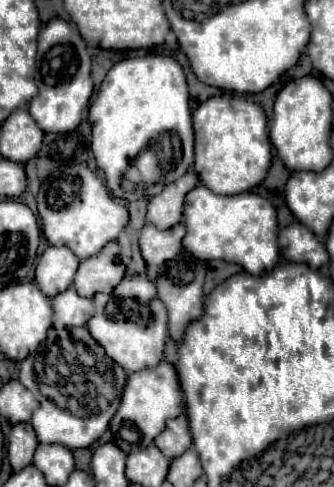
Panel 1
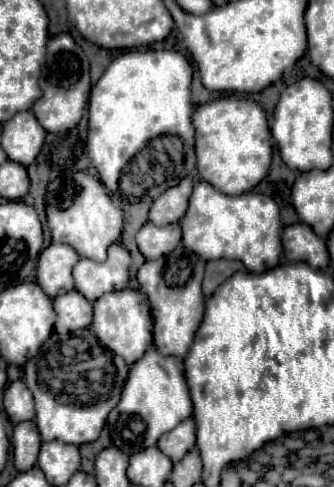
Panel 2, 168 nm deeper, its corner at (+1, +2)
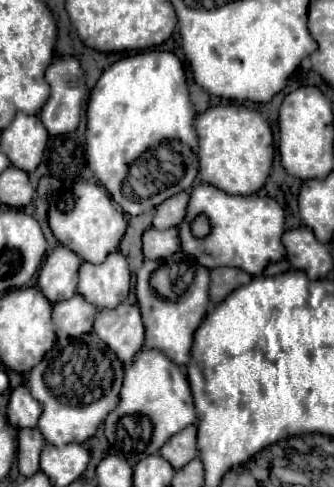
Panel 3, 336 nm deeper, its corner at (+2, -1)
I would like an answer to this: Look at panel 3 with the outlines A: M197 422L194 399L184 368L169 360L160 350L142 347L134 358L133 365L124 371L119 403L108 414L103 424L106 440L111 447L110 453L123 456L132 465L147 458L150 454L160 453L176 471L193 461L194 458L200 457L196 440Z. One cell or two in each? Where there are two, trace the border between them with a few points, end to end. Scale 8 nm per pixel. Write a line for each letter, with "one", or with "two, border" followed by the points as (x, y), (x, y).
A: two, border (195, 425), (186, 425), (177, 431), (159, 449), (160, 452)

